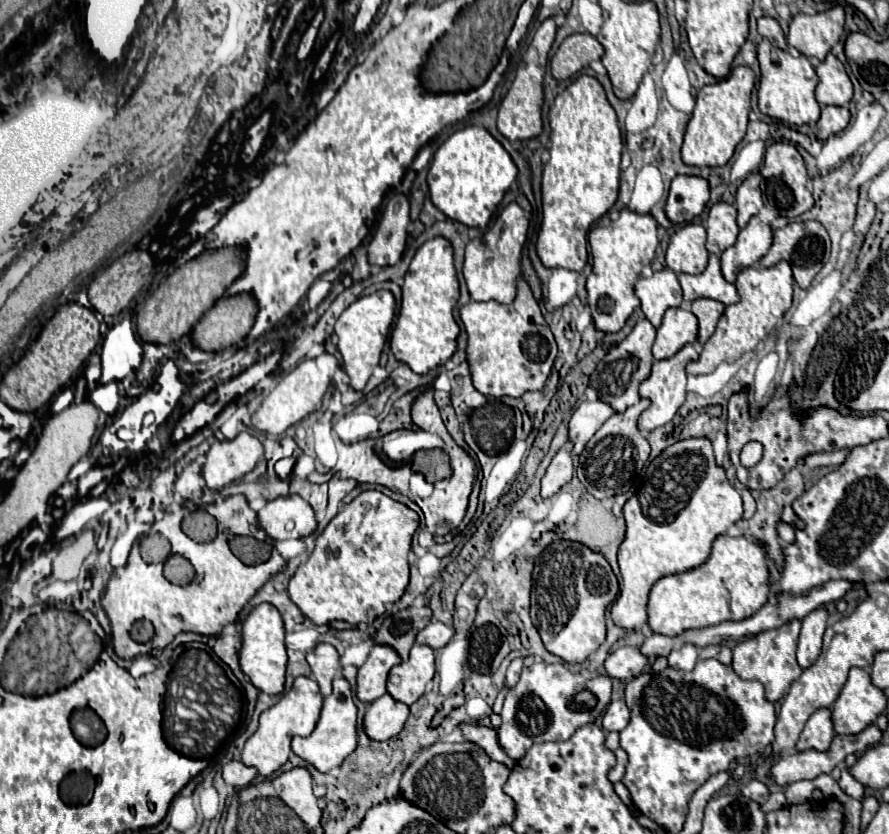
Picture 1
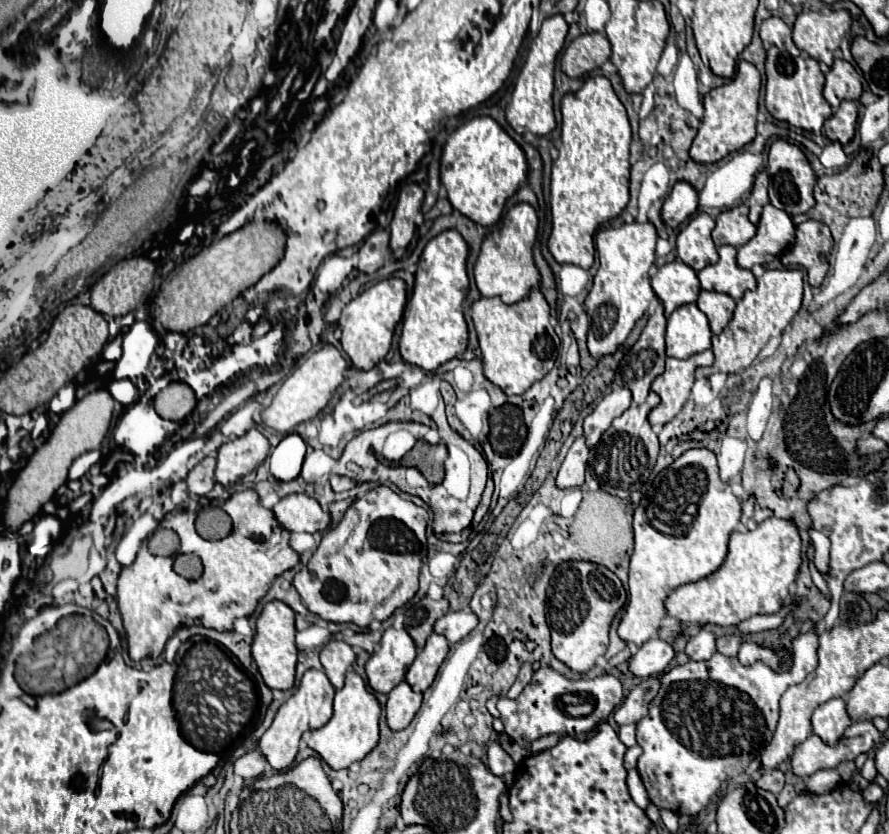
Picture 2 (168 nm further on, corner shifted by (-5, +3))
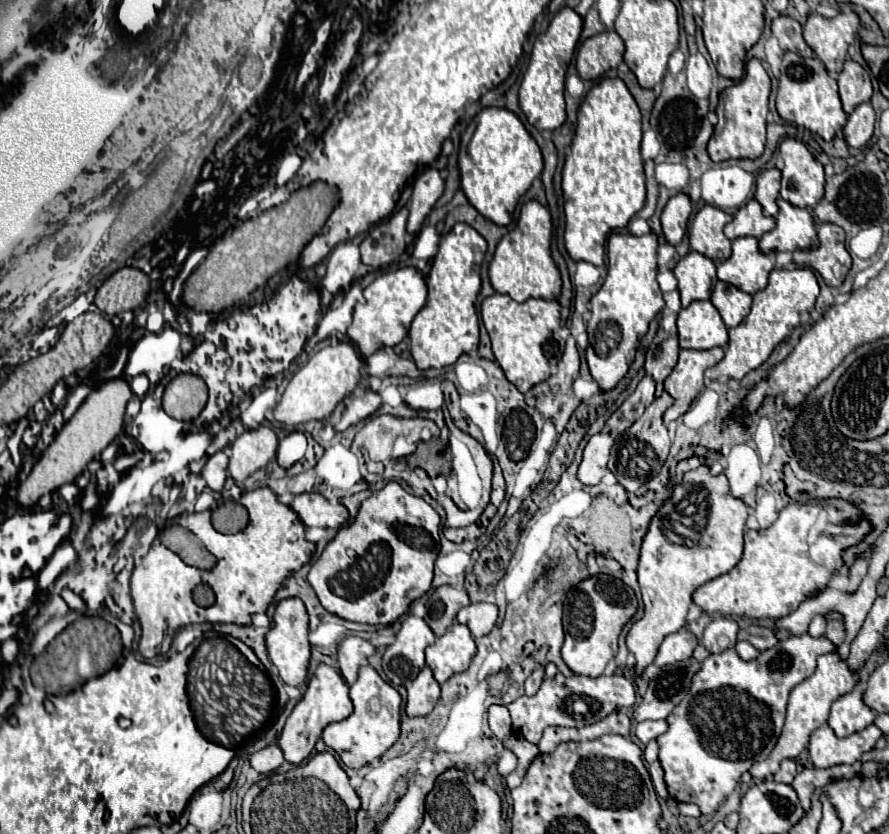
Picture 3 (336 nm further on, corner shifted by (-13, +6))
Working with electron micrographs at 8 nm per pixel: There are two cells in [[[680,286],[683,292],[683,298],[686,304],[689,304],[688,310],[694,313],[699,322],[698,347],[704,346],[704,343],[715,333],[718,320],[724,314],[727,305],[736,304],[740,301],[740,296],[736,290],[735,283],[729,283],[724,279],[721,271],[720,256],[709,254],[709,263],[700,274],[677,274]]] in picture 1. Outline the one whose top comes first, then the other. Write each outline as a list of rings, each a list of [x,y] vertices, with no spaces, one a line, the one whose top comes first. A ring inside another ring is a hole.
[[[709,254],[709,263],[700,274],[677,274],[686,304],[699,298],[715,299],[724,306],[736,304],[740,296],[735,283],[724,279],[720,256]]]
[[[699,298],[690,302],[689,311],[694,313],[699,322],[698,347],[704,346],[704,343],[715,333],[718,320],[724,314],[726,306],[715,299]]]

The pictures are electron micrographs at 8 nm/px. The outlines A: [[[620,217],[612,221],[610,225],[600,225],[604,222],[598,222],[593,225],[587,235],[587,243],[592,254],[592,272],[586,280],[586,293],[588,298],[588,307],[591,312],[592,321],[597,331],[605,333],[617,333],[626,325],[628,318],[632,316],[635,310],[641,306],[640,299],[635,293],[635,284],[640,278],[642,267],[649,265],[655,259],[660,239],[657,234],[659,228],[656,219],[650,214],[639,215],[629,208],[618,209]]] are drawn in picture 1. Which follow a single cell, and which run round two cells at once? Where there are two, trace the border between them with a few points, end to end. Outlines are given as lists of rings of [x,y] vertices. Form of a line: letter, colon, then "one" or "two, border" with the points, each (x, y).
A: one

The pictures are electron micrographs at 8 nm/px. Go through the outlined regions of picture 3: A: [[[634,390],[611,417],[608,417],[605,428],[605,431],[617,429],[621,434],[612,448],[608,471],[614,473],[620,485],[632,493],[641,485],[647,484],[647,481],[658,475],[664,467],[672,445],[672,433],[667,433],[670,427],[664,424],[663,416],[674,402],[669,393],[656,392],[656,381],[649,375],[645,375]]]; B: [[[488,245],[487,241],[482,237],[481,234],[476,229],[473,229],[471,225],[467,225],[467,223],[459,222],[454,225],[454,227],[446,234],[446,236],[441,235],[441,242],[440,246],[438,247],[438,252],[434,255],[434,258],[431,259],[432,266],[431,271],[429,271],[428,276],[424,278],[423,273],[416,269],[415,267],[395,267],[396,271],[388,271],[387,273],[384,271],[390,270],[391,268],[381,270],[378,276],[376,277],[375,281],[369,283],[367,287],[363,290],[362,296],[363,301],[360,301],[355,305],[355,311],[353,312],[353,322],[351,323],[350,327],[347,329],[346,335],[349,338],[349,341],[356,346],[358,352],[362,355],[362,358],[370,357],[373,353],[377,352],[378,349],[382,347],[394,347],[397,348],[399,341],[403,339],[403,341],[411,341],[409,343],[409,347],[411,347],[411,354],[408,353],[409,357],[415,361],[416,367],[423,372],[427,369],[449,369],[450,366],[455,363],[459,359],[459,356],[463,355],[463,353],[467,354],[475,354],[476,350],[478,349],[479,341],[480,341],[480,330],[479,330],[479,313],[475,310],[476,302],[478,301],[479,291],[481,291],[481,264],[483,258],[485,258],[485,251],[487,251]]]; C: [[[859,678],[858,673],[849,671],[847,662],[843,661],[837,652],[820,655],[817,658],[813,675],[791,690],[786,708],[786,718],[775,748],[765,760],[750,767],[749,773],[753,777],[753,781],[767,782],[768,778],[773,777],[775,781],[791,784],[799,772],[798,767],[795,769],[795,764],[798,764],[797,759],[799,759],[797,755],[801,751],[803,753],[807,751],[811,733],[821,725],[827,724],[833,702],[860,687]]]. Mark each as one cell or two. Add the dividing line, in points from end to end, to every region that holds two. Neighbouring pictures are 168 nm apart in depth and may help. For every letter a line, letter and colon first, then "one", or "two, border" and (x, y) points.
A: two, border (657, 393), (640, 416), (621, 434)
B: two, border (426, 278), (427, 298), (408, 326), (406, 339)
C: two, border (796, 760), (785, 758), (779, 764), (779, 768), (773, 777)

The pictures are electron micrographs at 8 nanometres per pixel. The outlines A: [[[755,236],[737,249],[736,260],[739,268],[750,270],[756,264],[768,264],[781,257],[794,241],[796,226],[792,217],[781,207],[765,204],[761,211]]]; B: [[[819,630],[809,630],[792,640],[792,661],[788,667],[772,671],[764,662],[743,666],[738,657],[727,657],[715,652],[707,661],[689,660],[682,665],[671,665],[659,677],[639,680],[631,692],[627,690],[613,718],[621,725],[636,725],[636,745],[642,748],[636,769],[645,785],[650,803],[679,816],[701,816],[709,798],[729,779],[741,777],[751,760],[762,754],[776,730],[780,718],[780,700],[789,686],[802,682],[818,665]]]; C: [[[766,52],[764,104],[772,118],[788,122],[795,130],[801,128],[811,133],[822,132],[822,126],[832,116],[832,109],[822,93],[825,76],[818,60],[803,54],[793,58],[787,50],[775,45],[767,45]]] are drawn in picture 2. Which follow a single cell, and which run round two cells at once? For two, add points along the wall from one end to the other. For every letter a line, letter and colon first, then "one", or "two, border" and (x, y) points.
A: one
B: two, border (658, 677), (659, 687), (648, 703), (647, 712), (636, 724)
C: one

